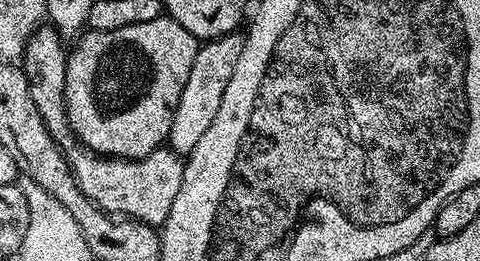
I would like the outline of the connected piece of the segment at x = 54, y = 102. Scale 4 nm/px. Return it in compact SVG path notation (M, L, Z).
M41 24L34 32L29 36L27 46L23 50L23 57L21 59L21 69L24 76L27 78L29 84L29 96L33 96L33 104L37 104L37 112L41 112L41 120L45 120L45 128L49 130L49 136L55 141L55 145L63 151L64 158L67 159L69 168L73 172L75 182L81 188L81 192L85 192L85 196L89 196L89 200L96 202L101 209L107 211L112 216L122 216L124 218L130 218L137 222L144 222L147 226L154 226L156 228L162 227L163 221L169 216L169 208L173 208L173 200L177 200L177 188L181 188L181 180L183 179L183 164L184 159L180 155L176 154L174 150L170 148L160 148L153 151L152 154L146 154L144 158L108 158L106 156L100 156L95 153L94 150L89 149L83 145L78 138L75 137L74 132L71 130L71 126L67 123L67 109L65 108L65 68L67 67L67 56L69 53L68 47L65 45L64 39L61 37L58 30L50 24Z

